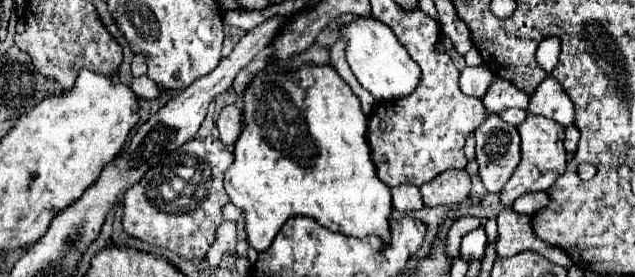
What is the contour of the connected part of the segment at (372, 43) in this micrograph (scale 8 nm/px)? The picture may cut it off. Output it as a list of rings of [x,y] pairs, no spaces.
[[[355,18],[351,24],[343,26],[343,38],[347,38],[347,62],[359,80],[359,84],[371,92],[379,102],[401,100],[403,96],[415,92],[421,80],[419,64],[411,60],[407,50],[393,36],[391,28],[373,18]]]

